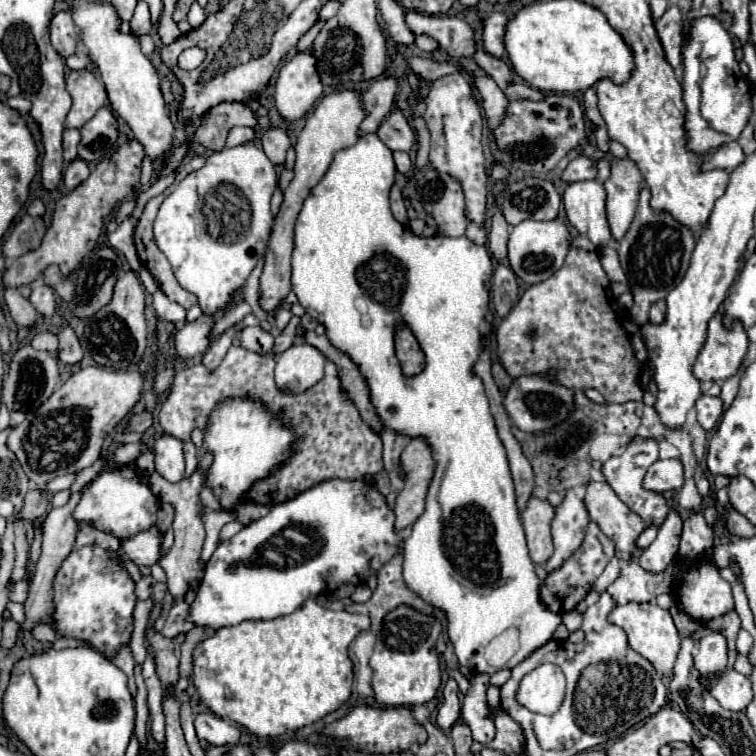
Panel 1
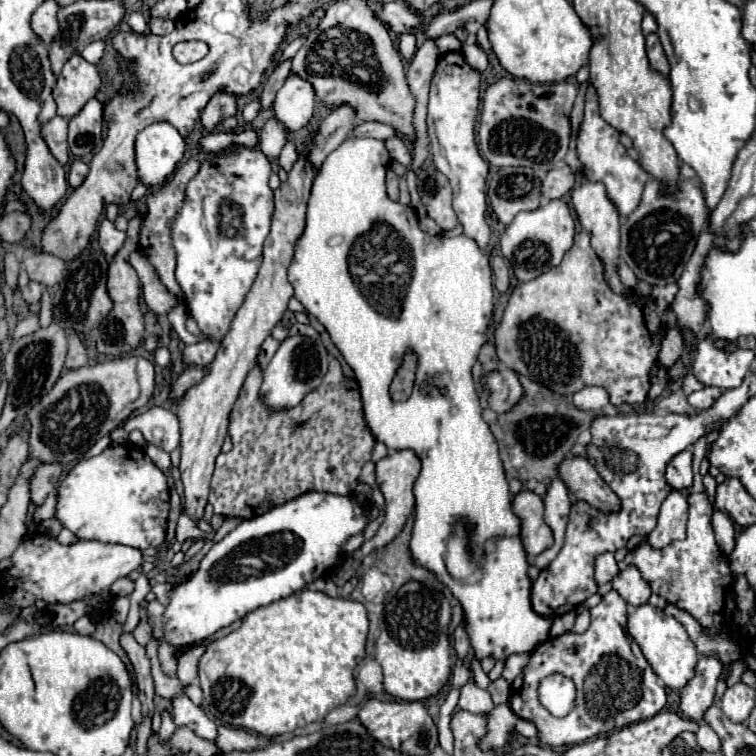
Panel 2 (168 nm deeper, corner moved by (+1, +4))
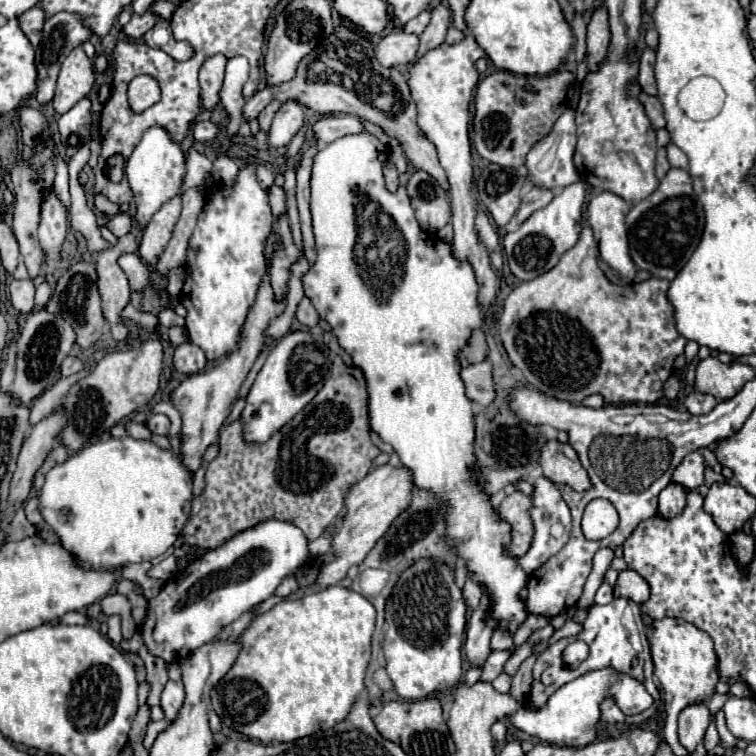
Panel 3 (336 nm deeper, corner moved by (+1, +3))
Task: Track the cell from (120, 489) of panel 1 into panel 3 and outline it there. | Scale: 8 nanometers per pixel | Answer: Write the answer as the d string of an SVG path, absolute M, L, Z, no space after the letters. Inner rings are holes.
M110 437L108 441L98 441L90 447L84 447L82 451L78 451L76 455L72 455L66 463L54 467L48 471L44 487L38 495L40 505L42 505L42 517L44 521L58 533L60 543L76 557L80 557L82 567L86 569L122 569L126 563L140 563L140 561L152 561L154 557L166 553L168 547L174 545L174 541L178 539L184 523L186 523L186 503L188 503L188 511L190 511L190 501L192 501L192 473L186 471L186 467L182 465L182 459L176 457L172 451L164 451L160 447L156 447L152 441L138 441L132 437L122 437L122 439L114 439Z

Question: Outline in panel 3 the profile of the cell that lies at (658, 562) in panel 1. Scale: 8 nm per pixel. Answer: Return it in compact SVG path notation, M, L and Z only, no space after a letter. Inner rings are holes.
M670 483L662 493L660 493L660 505L658 505L658 515L664 519L672 519L680 515L686 507L686 489Z

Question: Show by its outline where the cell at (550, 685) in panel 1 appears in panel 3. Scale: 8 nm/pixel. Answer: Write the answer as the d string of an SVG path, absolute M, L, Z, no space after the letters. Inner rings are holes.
M612 669L606 671L590 671L576 681L570 681L568 685L562 685L542 709L530 709L525 703L522 704L518 713L510 717L510 723L518 727L520 731L534 735L542 741L556 743L556 745L572 745L572 747L584 747L596 739L598 727L600 727L600 707L598 701L604 697L614 697L617 705L625 715L634 715L646 711L652 705L652 695L642 687L640 681L616 675Z

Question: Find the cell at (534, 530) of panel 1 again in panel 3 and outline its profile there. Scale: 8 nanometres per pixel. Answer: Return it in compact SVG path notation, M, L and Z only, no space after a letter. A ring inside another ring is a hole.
M518 489L498 505L500 517L512 525L512 541L506 547L506 553L512 557L522 557L532 545L534 525L530 517L530 507L532 499Z

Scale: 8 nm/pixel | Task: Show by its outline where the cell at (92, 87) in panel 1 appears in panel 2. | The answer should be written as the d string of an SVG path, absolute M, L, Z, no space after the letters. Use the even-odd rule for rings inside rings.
M74 54L58 76L54 88L54 100L58 106L58 116L70 120L76 116L82 106L94 98L100 88L100 74L94 64L86 62L80 54Z

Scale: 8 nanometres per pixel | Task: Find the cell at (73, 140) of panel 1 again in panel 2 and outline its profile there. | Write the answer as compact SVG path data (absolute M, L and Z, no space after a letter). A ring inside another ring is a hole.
M60 116L50 118L50 122L42 124L42 138L48 144L52 156L66 166L68 164L68 144L66 144L66 134L68 134L68 122Z

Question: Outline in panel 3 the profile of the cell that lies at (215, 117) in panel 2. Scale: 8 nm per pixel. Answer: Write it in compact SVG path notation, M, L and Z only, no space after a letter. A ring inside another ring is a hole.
M214 55L200 69L202 105L208 111L212 111L220 103L220 89L224 83L224 65L226 65L226 59L222 55Z

